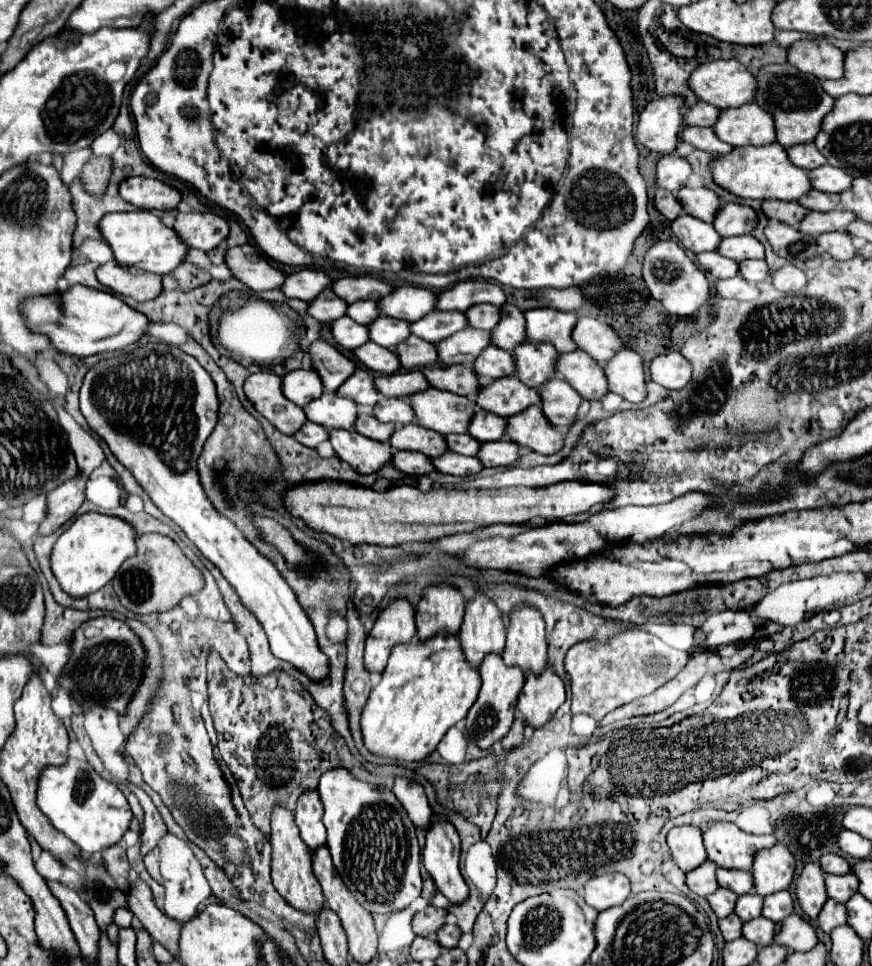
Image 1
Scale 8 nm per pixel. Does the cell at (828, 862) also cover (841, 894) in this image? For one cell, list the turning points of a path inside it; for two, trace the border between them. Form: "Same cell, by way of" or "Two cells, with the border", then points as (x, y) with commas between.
Two cells, with the border (826, 874), (845, 875), (845, 873), (849, 873), (849, 871), (852, 871)

